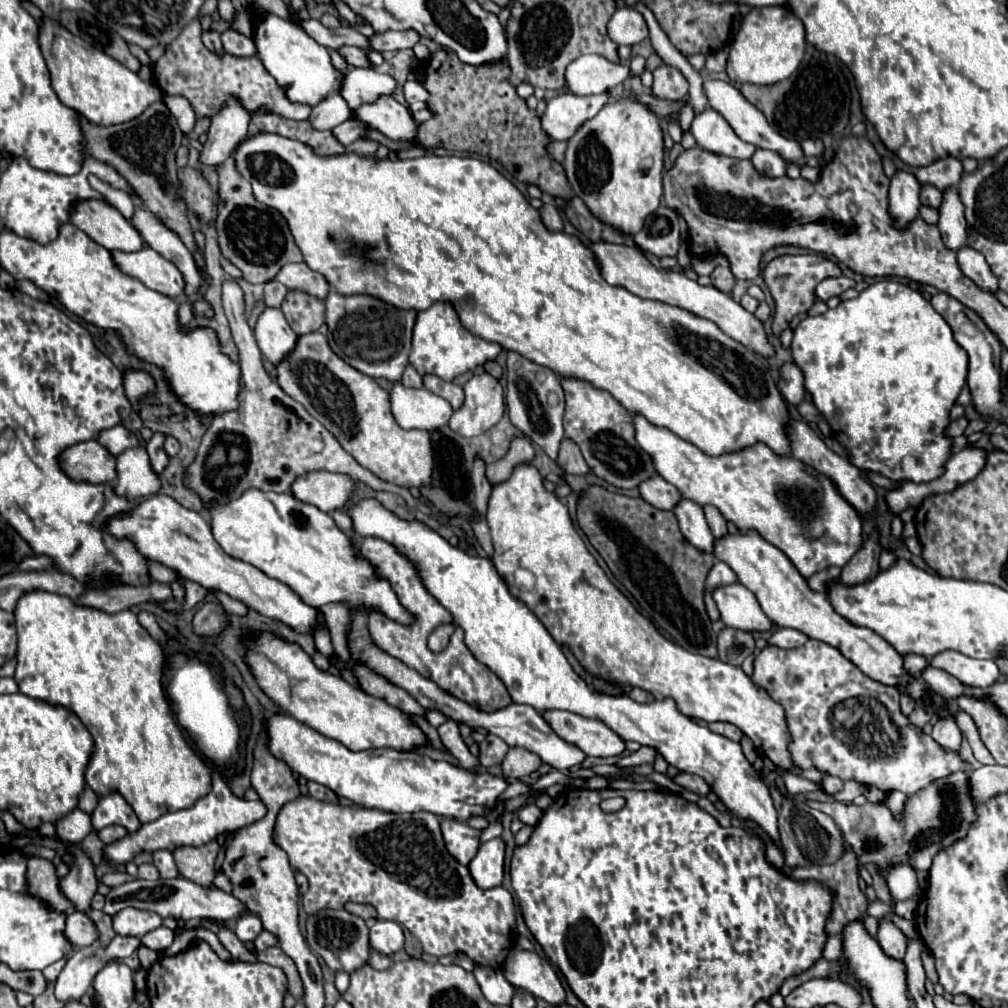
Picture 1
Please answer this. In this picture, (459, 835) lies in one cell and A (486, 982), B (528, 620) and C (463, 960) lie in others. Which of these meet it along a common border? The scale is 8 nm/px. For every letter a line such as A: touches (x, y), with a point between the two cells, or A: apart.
A: apart
B: apart
C: apart

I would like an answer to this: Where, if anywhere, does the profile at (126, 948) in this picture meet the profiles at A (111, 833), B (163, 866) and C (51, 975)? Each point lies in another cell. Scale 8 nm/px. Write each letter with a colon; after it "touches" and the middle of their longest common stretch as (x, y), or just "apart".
A: apart
B: apart
C: touches (60, 971)

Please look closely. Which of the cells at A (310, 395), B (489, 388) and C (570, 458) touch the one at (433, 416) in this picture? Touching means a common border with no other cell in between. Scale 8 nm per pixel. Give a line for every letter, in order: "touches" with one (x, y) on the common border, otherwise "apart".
A: touches (396, 420)
B: touches (449, 419)
C: apart

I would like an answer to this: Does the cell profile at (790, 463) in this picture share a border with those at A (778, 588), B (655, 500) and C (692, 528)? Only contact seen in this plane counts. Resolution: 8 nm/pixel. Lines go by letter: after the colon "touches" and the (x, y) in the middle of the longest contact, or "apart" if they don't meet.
A: touches (776, 547)
B: touches (671, 483)
C: touches (692, 501)

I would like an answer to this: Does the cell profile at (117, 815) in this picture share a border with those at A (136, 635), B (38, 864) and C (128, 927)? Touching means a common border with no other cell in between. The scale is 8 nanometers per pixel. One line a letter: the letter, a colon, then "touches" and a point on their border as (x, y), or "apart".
A: touches (126, 801)
B: apart
C: apart

